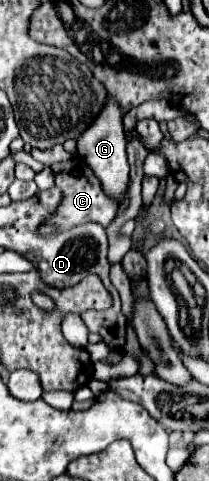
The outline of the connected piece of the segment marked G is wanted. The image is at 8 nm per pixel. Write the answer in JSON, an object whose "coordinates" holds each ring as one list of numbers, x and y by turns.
{"coordinates":[[108,94,108,104,98,112,96,120,80,134,78,138,78,156,94,170,94,174,100,178,104,192,112,196,114,200,122,200,128,184,128,160,126,160,126,138,124,138,124,126,122,126,122,112,116,100]]}

